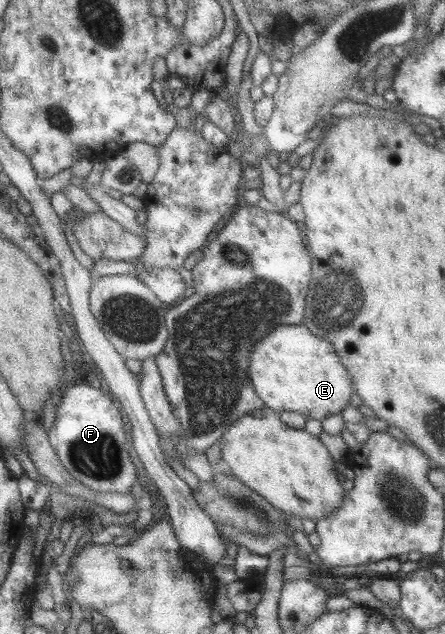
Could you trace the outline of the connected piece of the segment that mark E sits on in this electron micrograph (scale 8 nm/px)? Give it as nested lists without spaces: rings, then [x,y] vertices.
[[[276,326],[260,338],[250,356],[248,356],[248,377],[256,396],[264,407],[279,413],[280,411],[302,414],[305,420],[322,421],[330,414],[339,414],[349,404],[350,395],[354,393],[348,371],[338,362],[331,344],[326,340],[310,334],[304,326]]]

